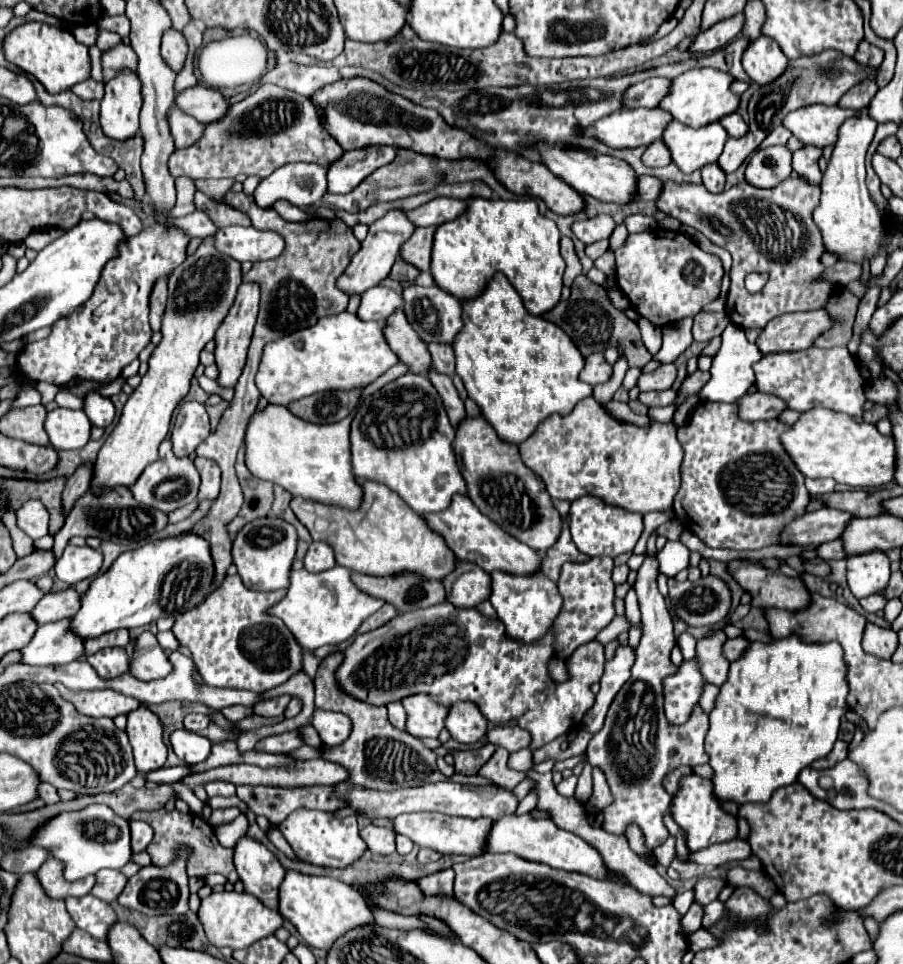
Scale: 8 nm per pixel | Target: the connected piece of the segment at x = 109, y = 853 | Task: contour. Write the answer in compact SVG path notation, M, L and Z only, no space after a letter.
M91 804L81 812L63 812L41 826L31 840L31 844L43 846L51 852L51 856L59 858L65 864L65 878L79 880L89 874L97 874L103 868L119 870L131 860L131 832L129 820L113 814L109 806Z

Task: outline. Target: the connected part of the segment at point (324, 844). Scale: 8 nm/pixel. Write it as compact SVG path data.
M295 810L285 818L285 822L279 824L285 840L293 848L295 856L303 862L315 864L315 866L333 866L333 868L343 868L353 864L363 856L367 850L365 842L359 836L357 830L357 818L347 816L347 818L337 818L335 814L329 812L319 812L319 810Z

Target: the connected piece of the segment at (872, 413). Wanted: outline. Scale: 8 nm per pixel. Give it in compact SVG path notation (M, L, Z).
M875 404L871 410L867 410L865 414L863 414L863 418L865 418L865 422L871 422L871 424L877 424L881 418L885 418L887 416L887 408L883 406L883 404Z

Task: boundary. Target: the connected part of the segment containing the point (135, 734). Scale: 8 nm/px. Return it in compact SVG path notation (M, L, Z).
M139 706L127 714L127 736L133 746L135 766L141 774L163 768L167 760L167 746L163 740L163 726L149 708Z

